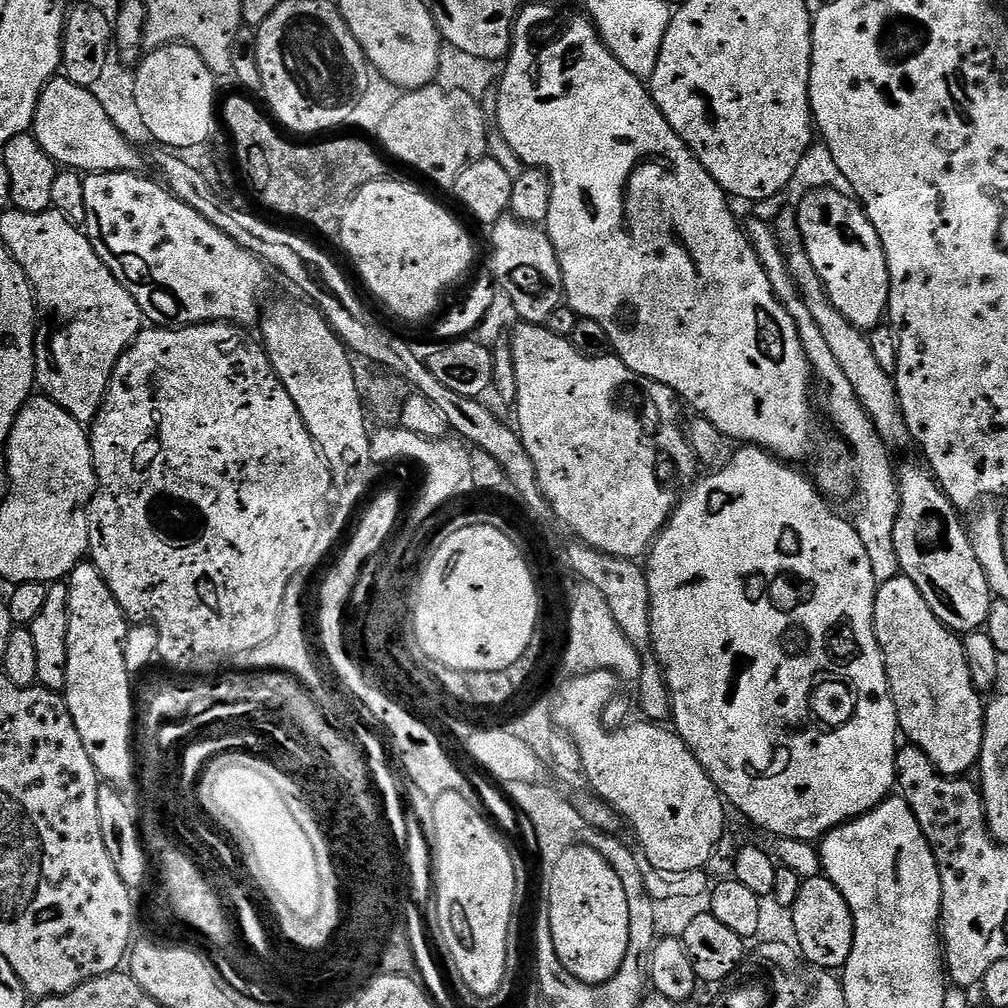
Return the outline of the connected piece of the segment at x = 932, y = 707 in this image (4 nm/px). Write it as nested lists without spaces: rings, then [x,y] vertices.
[[[903,574],[887,580],[876,590],[874,602],[874,630],[878,638],[878,646],[884,655],[884,665],[888,675],[888,685],[896,707],[896,721],[909,745],[915,746],[934,762],[936,769],[944,776],[963,777],[968,771],[975,769],[980,763],[982,744],[984,742],[984,710],[985,701],[980,701],[981,689],[976,687],[972,677],[972,668],[964,653],[963,639],[930,610],[926,598]]]

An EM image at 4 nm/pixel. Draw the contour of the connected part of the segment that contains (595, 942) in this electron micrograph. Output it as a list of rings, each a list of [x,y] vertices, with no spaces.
[[[587,844],[568,852],[552,876],[552,892],[546,903],[550,933],[562,966],[584,984],[600,985],[614,978],[630,946],[632,907],[627,902],[624,878],[614,874],[609,857]]]

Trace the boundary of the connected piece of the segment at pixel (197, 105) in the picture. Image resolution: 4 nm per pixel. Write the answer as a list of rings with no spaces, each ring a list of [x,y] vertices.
[[[165,44],[162,48],[151,49],[147,55],[148,57],[134,68],[134,96],[151,139],[168,150],[179,150],[199,144],[207,145],[212,136],[212,127],[218,124],[217,77],[212,75],[198,50],[194,50],[189,44]]]

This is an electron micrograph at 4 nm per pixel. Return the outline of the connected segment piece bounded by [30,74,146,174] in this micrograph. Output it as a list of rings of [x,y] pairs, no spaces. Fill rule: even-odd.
[[[60,74],[42,90],[38,98],[38,106],[34,114],[34,122],[30,129],[31,135],[50,154],[50,158],[56,161],[61,169],[79,172],[81,174],[91,174],[93,172],[138,172],[143,173],[146,168],[146,156],[143,156],[141,149],[125,137],[114,122],[110,120],[106,111],[102,110],[102,105],[90,88],[83,88],[74,82],[70,82],[68,77]]]

